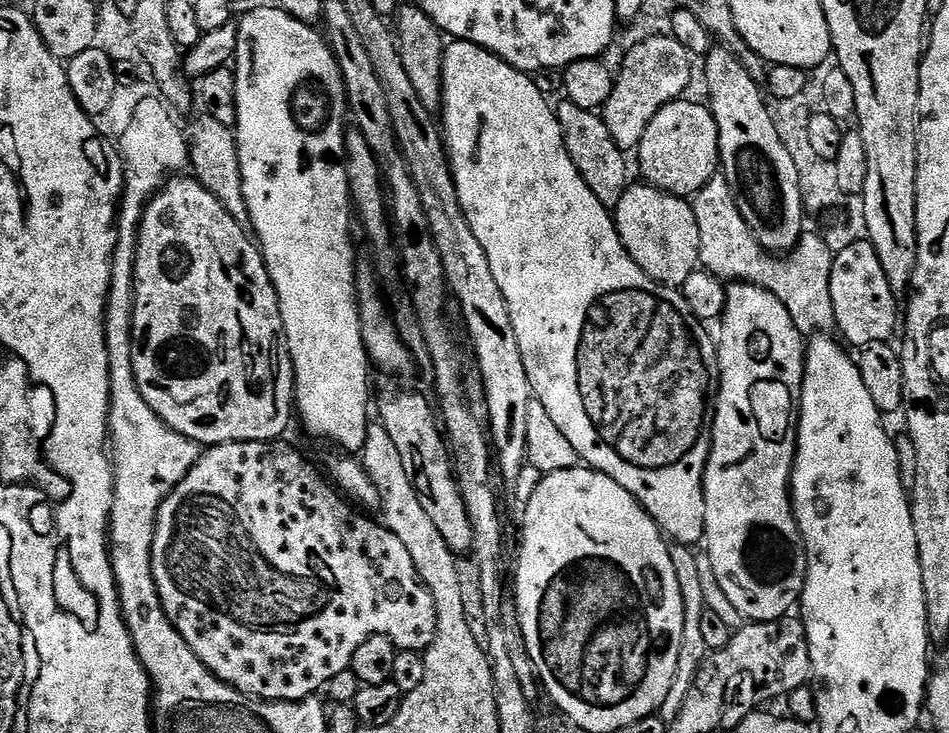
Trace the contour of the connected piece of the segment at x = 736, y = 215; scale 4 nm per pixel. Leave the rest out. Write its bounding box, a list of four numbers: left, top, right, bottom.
[692,174,835,336]

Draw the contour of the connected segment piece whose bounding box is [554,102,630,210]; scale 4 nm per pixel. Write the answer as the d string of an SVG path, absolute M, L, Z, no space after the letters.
M561 102L560 105L557 103L554 113L564 135L564 146L578 174L582 176L586 186L594 190L598 202L602 202L609 210L615 209L624 189L629 187L630 179L628 180L628 164L624 161L625 153L616 145L610 130L604 125L603 115L567 102Z

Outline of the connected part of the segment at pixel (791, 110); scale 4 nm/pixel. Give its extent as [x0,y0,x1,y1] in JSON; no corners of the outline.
[764,94,842,214]

